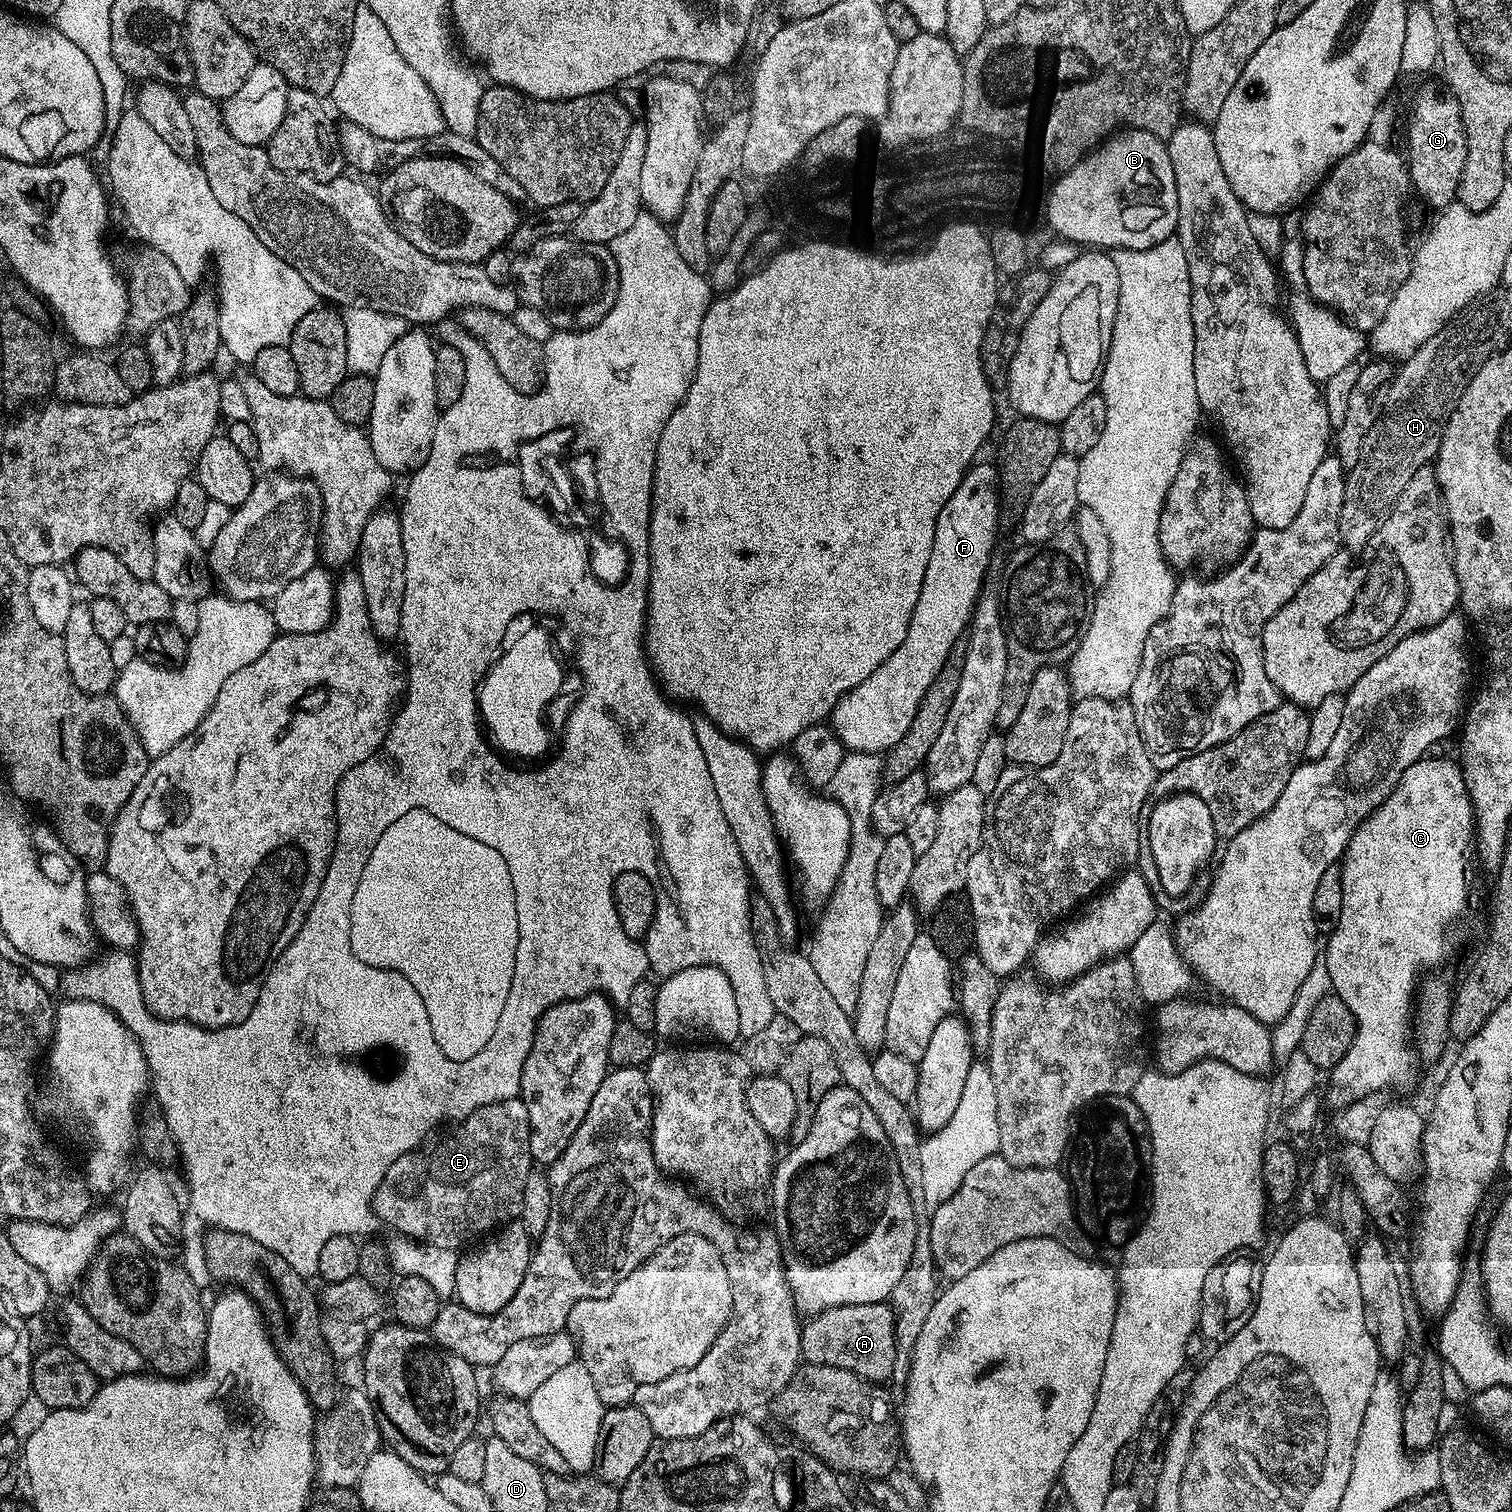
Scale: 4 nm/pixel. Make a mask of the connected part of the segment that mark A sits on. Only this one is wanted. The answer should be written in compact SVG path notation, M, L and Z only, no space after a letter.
M891 1303L843 1304L809 1315L800 1329L800 1354L809 1364L845 1368L863 1380L891 1381L896 1361L896 1314Z

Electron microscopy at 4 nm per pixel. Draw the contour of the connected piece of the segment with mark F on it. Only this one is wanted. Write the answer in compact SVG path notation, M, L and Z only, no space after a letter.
M973 463L968 473L958 482L958 490L950 494L946 506L936 519L934 530L934 546L930 550L930 562L926 562L926 578L922 578L922 590L918 594L918 606L914 606L914 614L910 626L906 630L906 638L866 682L858 682L854 690L850 690L836 703L830 717L830 726L838 734L848 752L879 752L887 754L894 745L902 742L906 730L910 730L910 722L914 722L914 714L918 714L918 706L930 690L930 682L938 678L938 670L952 653L952 647L961 643L966 629L972 620L976 601L981 589L985 587L984 575L988 572L988 563L992 560L992 547L996 544L996 527L1000 524L1000 508L1002 509L1002 493L998 483L998 472L988 464Z

